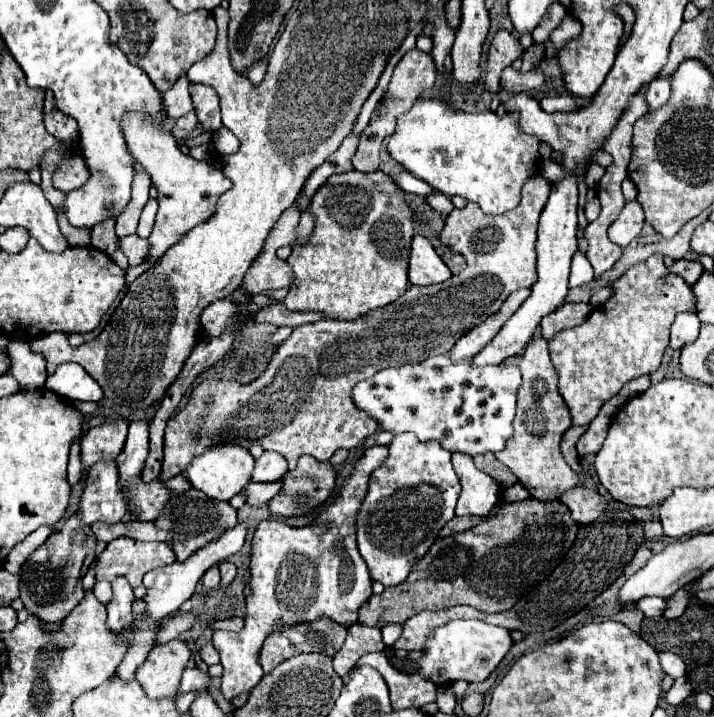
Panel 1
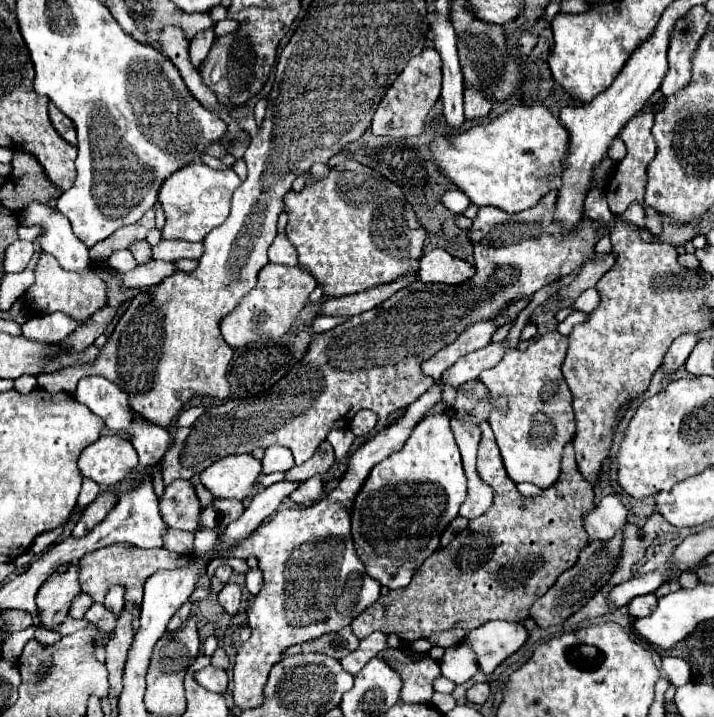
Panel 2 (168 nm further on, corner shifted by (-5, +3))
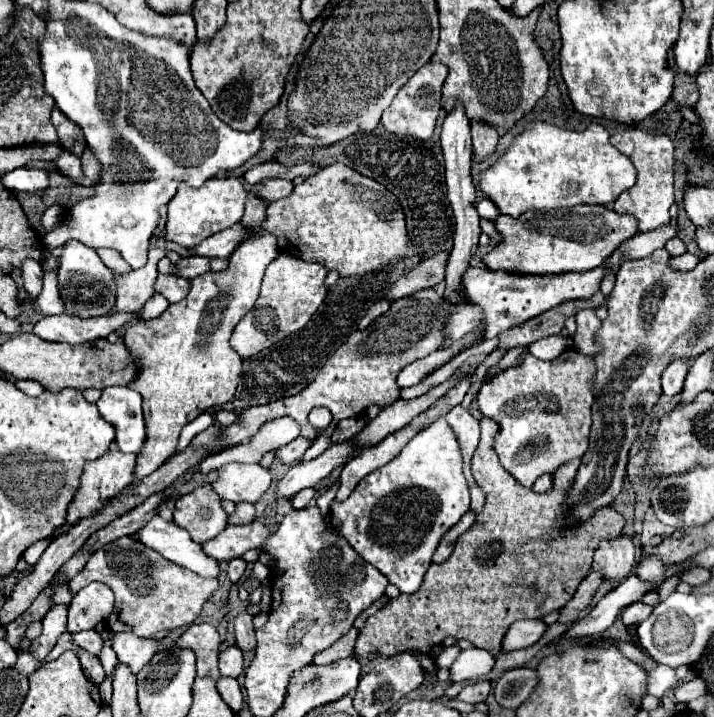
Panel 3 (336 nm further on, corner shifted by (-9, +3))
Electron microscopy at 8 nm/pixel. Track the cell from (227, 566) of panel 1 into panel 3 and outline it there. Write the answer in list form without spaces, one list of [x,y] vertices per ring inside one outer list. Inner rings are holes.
[[[242,612],[234,620],[234,634],[236,634],[236,646],[242,650],[254,650],[256,638],[252,628],[252,614]]]

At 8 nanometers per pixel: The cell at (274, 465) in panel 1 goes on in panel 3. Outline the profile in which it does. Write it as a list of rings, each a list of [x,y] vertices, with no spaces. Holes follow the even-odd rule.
[[[298,436],[298,438],[292,440],[290,444],[278,448],[278,450],[276,450],[276,458],[278,458],[280,462],[284,462],[284,464],[294,464],[294,462],[298,462],[298,460],[302,458],[302,454],[310,448],[310,444],[312,444],[312,440]]]

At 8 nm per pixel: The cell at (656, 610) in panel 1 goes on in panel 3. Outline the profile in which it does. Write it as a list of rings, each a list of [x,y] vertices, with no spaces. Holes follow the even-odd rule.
[[[634,602],[630,604],[624,612],[622,612],[622,620],[626,626],[632,626],[632,624],[640,624],[642,620],[646,620],[650,614],[652,614],[652,606],[650,604],[644,604],[644,602]]]

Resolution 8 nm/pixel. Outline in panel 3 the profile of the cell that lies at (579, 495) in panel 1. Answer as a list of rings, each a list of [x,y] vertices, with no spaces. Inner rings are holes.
[[[620,534],[614,540],[600,542],[594,554],[592,570],[598,570],[604,574],[604,578],[612,578],[622,582],[630,568],[636,564],[636,548],[628,534]]]

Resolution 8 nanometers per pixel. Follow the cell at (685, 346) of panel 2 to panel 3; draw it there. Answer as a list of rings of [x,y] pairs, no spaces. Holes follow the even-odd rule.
[[[678,358],[678,360],[670,362],[670,366],[662,372],[662,390],[664,390],[664,394],[674,396],[674,394],[682,392],[686,372],[688,372],[688,360]]]

